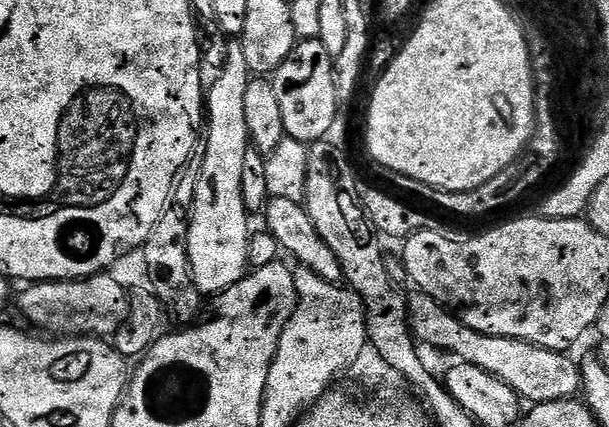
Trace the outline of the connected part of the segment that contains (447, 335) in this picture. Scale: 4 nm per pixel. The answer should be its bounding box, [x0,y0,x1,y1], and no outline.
[407,292,582,404]

